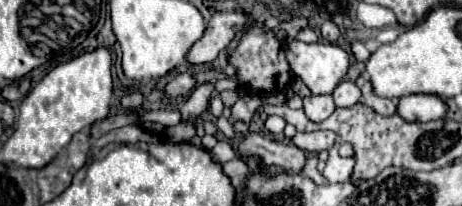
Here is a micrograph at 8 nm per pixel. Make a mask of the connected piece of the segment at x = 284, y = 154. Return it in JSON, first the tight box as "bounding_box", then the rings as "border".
{"bounding_box":[235,131,305,173],"border":[[[253,131],[245,133],[235,149],[245,161],[251,157],[259,157],[261,161],[265,161],[265,165],[279,165],[291,173],[299,173],[305,165],[305,155],[299,147],[271,141],[265,135]]]}

